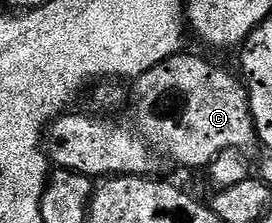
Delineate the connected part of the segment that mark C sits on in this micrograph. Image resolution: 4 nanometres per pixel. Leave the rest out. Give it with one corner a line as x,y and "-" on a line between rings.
179,53
170,59
165,59
160,65
156,65
152,69
148,69
143,75
139,75
132,87
132,98
129,100
128,106
125,108
123,119
110,119
114,117
98,117
102,119
93,119
90,115
70,115
71,113
63,113
46,128
44,132
44,150
48,156
49,162
55,168
64,171
75,171
81,175
91,177
113,177
116,175
140,175
143,177
153,176
158,173
165,159
171,159
174,163
179,163
182,167
201,167
205,168
214,159
217,158
222,151
239,151
244,147
255,146
256,132
254,129
254,118
250,112
250,97
247,88
241,82
237,83
228,72
222,67
217,67
214,63
209,63
206,59
201,59
198,55
186,55
187,53

